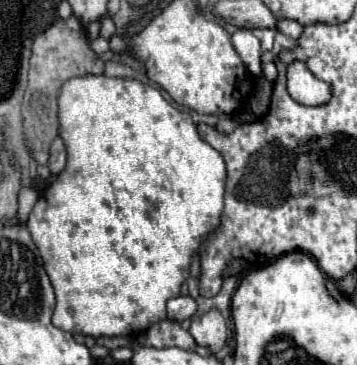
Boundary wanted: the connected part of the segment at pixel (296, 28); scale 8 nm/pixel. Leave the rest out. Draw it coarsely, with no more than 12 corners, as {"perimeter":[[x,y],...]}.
{"perimeter":[[277,20],[277,32],[297,40],[303,26],[295,20]]}

